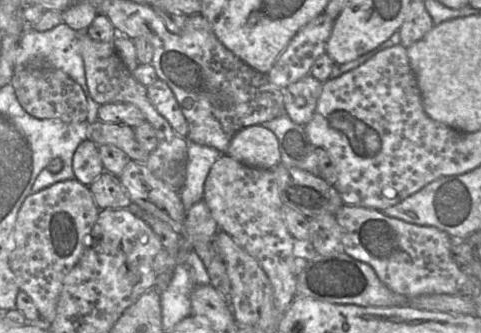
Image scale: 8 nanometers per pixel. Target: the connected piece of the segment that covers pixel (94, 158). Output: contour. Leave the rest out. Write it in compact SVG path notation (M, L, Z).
M90 139L82 141L73 155L75 179L89 186L105 170L99 154L99 146Z

